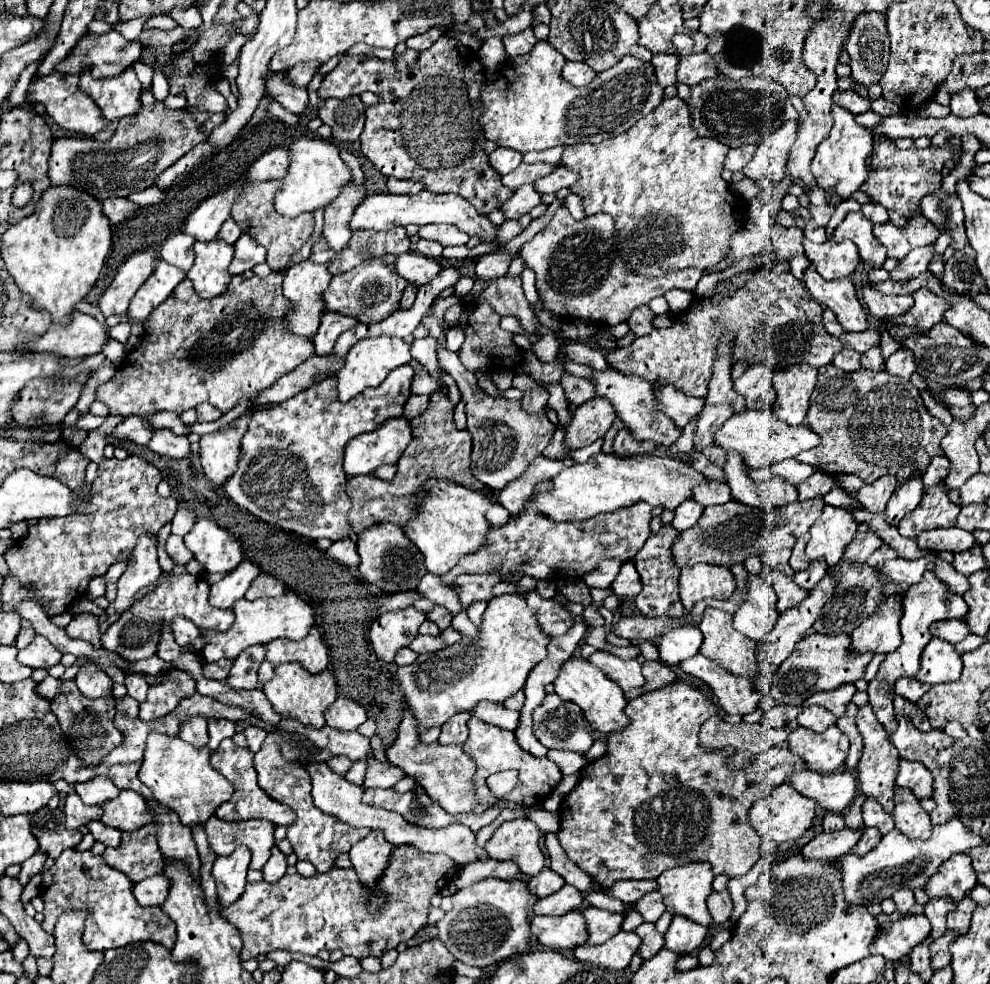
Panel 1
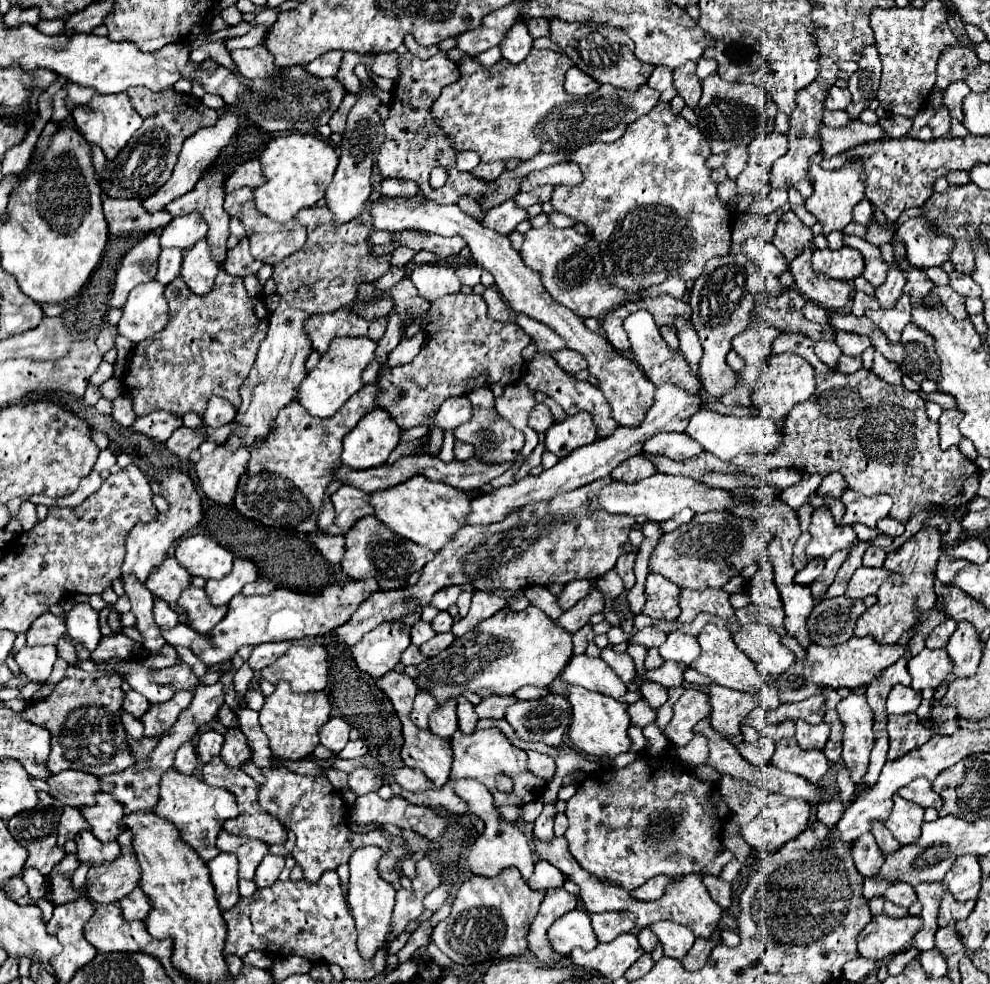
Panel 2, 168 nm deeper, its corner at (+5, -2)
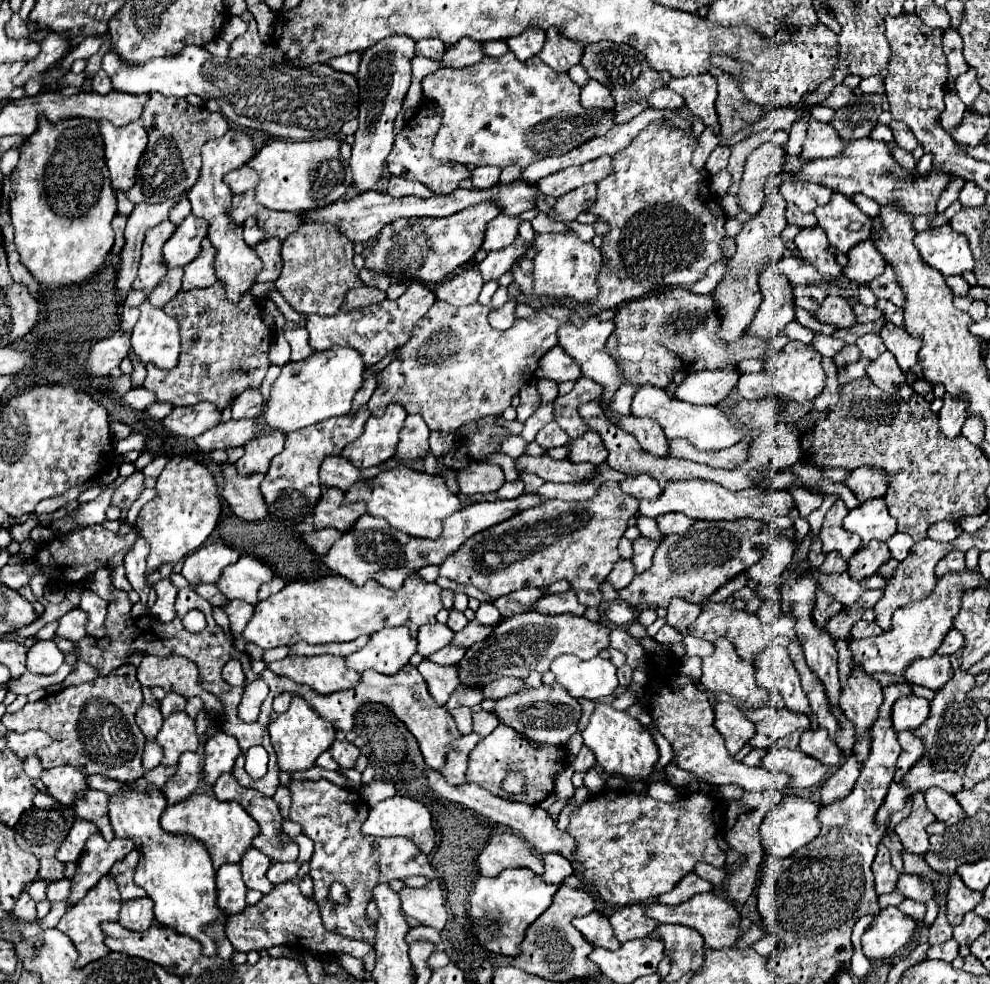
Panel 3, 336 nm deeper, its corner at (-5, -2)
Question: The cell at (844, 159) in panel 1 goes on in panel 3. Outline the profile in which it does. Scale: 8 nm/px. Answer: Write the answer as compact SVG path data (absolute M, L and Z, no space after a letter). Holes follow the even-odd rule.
M834 193L830 205L814 211L818 225L826 231L830 245L840 253L848 253L860 241L866 241L872 233L870 217L864 215L846 195Z

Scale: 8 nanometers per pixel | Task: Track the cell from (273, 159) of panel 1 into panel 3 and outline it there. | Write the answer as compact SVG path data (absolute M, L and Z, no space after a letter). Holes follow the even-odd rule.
M244 165L244 167L234 169L228 175L224 175L224 181L228 183L230 191L234 195L238 195L238 193L246 193L246 191L254 189L254 185L258 185L258 175L254 175L252 169L248 165Z

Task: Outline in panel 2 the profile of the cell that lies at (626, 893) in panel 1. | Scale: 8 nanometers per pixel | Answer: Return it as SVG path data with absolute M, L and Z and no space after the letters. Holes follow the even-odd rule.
M652 877L648 883L644 883L640 889L632 889L630 895L638 901L650 901L650 899L656 899L664 893L666 885L672 883L670 877Z

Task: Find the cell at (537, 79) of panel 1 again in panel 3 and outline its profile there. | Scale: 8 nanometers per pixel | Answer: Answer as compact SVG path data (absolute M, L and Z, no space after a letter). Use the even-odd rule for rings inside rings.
M506 53L500 59L484 57L476 65L466 69L438 69L436 73L424 77L422 81L424 97L442 107L442 129L434 141L434 157L458 161L462 165L494 165L494 167L528 167L530 163L550 157L564 155L574 147L582 145L590 137L606 133L616 123L612 113L586 113L578 99L578 87L572 83L568 73L554 73L540 57L530 57L528 61L518 61L514 53Z

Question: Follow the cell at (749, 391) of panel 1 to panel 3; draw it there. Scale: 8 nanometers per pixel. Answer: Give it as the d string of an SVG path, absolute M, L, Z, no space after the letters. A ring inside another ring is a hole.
M778 261L764 265L760 277L762 305L750 323L750 331L756 337L770 339L782 333L784 325L794 321L794 293L788 277L780 273Z

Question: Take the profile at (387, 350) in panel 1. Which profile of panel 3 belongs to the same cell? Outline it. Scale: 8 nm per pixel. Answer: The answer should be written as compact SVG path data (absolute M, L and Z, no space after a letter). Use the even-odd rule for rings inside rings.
M334 347L330 351L312 353L304 361L286 363L280 377L272 385L270 399L262 413L264 423L284 433L290 433L330 417L346 415L346 411L350 411L352 397L362 387L362 373L362 357L348 347Z

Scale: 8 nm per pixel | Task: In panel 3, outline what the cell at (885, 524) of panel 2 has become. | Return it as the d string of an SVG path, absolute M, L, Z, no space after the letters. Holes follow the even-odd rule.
M896 533L896 535L888 541L888 549L890 549L890 553L892 553L892 557L894 557L896 561L904 561L906 555L910 553L912 545L914 545L912 537L906 537L904 533Z

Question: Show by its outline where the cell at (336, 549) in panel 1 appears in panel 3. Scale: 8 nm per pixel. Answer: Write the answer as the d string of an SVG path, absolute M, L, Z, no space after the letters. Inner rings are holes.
M320 529L320 531L312 531L312 533L304 533L302 541L310 549L314 549L314 553L324 555L324 553L328 553L328 549L336 541L336 537L342 537L340 531L336 531L336 529Z

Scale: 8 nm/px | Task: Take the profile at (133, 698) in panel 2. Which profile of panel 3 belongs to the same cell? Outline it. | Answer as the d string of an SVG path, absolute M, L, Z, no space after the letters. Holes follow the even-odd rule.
M142 705L142 709L138 711L138 717L136 717L136 723L138 723L138 729L144 733L144 737L148 741L154 741L160 727L162 727L162 715L160 715L160 709L156 707L150 707L150 705Z

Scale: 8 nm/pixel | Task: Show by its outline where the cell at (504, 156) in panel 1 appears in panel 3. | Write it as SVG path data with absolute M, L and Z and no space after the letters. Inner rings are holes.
M476 167L472 171L472 185L476 189L488 189L488 187L494 187L498 183L498 177L500 177L500 169Z

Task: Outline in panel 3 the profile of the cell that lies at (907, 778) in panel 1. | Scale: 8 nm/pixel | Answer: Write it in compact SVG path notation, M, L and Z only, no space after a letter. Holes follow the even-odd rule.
M934 787L934 789L928 789L926 793L926 807L938 817L938 821L946 823L946 825L956 825L958 821L966 819L966 813L960 809L958 801L944 793L942 789Z

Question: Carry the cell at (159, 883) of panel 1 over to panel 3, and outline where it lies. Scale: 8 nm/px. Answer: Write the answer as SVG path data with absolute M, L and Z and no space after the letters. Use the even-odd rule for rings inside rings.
M148 897L126 901L126 903L122 903L118 923L130 931L146 931L154 923L152 907L154 905Z

